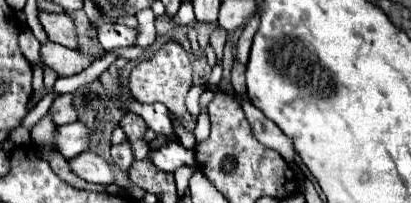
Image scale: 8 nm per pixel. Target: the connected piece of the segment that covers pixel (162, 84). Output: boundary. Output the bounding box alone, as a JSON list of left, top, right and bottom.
[129,41,195,131]

